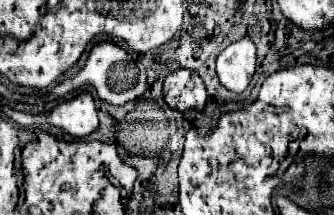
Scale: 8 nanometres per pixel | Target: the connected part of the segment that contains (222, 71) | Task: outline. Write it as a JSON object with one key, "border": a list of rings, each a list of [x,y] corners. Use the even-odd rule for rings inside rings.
{"border":[[[243,37],[217,55],[217,75],[221,83],[235,91],[243,93],[255,73],[255,43],[249,37]]]}

